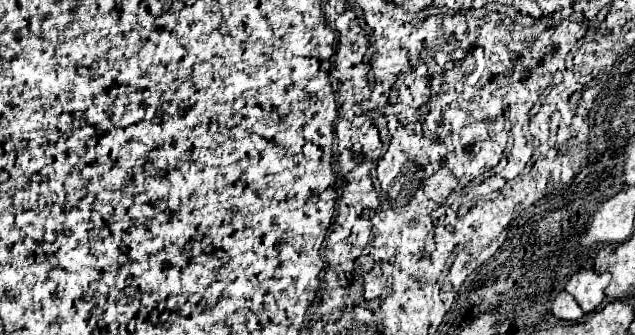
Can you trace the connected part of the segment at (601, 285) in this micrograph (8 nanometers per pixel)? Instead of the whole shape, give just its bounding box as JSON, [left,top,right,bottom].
[565,270,611,314]

